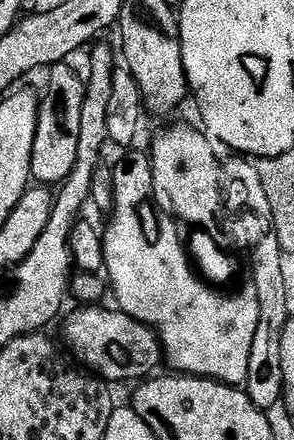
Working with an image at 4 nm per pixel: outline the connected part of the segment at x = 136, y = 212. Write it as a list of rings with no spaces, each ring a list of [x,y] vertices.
[[[133,150],[131,153],[128,153],[128,154],[133,153],[133,155],[126,156],[124,159],[124,163],[120,163],[118,165],[115,164],[114,170],[112,172],[113,185],[114,185],[114,189],[116,190],[116,207],[110,214],[110,218],[107,220],[109,221],[108,232],[105,233],[104,239],[102,236],[100,236],[99,229],[96,228],[95,225],[92,223],[84,223],[85,221],[80,221],[80,222],[77,222],[76,226],[72,228],[72,261],[73,261],[75,270],[77,272],[84,272],[86,274],[96,274],[96,275],[100,275],[101,272],[104,271],[102,270],[103,267],[105,267],[105,269],[108,270],[108,273],[106,272],[106,279],[107,279],[107,282],[110,284],[111,294],[112,295],[113,293],[116,294],[115,306],[119,308],[119,310],[123,311],[124,314],[129,315],[130,317],[134,317],[135,319],[139,321],[139,323],[146,324],[148,327],[151,327],[152,330],[156,332],[156,336],[160,338],[160,346],[162,348],[163,358],[166,360],[166,363],[169,363],[169,365],[172,366],[169,368],[175,369],[177,372],[180,372],[186,375],[195,375],[197,377],[203,377],[206,379],[216,379],[219,381],[219,383],[228,383],[232,387],[240,387],[241,385],[247,384],[248,370],[250,369],[250,345],[254,345],[254,329],[258,329],[258,301],[256,300],[256,293],[255,291],[248,289],[248,290],[245,290],[246,291],[245,295],[223,295],[223,293],[220,292],[223,290],[217,289],[215,286],[209,285],[207,282],[205,282],[203,278],[201,278],[201,276],[198,274],[197,268],[194,266],[193,260],[190,258],[189,248],[186,246],[186,243],[184,247],[183,241],[180,240],[179,229],[181,230],[181,228],[178,226],[177,220],[172,217],[164,217],[164,220],[162,220],[160,223],[159,217],[161,218],[161,216],[158,214],[158,208],[156,206],[156,201],[152,193],[152,161],[151,161],[151,158],[149,158],[149,156],[145,154],[145,152],[143,155],[142,152],[140,151],[135,152],[135,151],[136,150]]]

